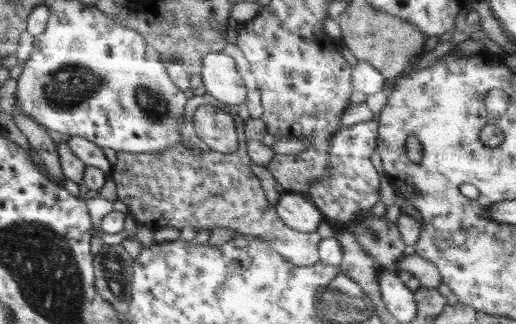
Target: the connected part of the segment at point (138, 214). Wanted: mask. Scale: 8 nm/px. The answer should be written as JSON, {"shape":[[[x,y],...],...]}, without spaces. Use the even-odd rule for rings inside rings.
{"shape":[[[207,93],[188,98],[181,125],[181,139],[194,143],[194,147],[199,147],[202,154],[195,156],[184,146],[184,142],[178,142],[161,152],[117,152],[117,161],[110,175],[117,185],[118,200],[123,201],[128,210],[134,213],[136,222],[151,227],[154,232],[164,227],[176,227],[181,231],[189,225],[197,231],[230,227],[238,236],[254,236],[265,241],[291,264],[306,267],[320,262],[317,246],[321,240],[320,234],[317,231],[299,232],[288,227],[280,219],[275,206],[267,200],[261,181],[249,166],[253,161],[246,154],[244,129],[238,131],[238,151],[232,153],[214,151],[196,135],[193,113],[202,105],[224,110],[234,117],[234,123],[244,123],[238,117],[238,106],[225,105]]]}

